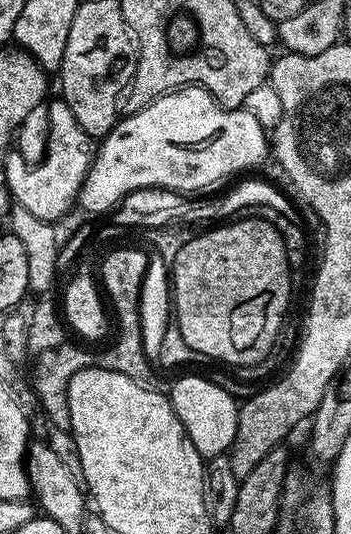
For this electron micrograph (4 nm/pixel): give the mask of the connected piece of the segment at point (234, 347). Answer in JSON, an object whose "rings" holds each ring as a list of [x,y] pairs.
{"rings":[[[250,218],[237,219],[226,222],[224,225],[217,225],[214,231],[205,231],[194,234],[187,245],[179,249],[177,255],[171,262],[171,292],[172,302],[175,304],[175,326],[179,332],[179,339],[193,351],[206,355],[209,359],[222,359],[225,363],[234,363],[237,367],[245,367],[248,363],[257,363],[273,347],[277,334],[281,331],[281,322],[285,319],[285,310],[289,307],[289,270],[291,264],[285,250],[285,243],[281,235],[267,222],[266,219]]]}

